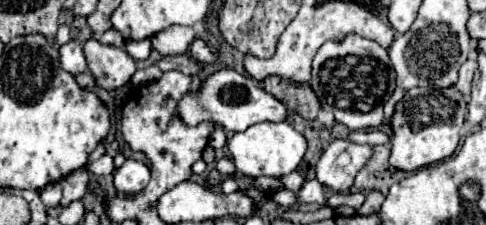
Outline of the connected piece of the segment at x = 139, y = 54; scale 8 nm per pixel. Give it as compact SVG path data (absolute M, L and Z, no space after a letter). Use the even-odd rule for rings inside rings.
M146 38L146 40L128 40L126 44L124 44L124 50L128 52L128 56L130 58L134 58L134 60L146 60L148 56L150 56L150 50L152 50L152 44L150 44L150 40Z

